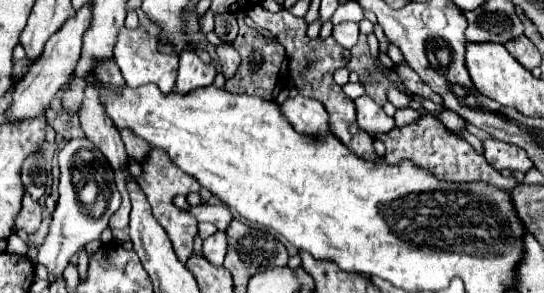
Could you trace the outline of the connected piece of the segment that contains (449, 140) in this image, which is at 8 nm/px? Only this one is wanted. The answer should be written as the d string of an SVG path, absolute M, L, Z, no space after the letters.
M425 112L421 114L421 118L417 118L415 122L403 126L403 128L393 128L391 132L383 134L383 136L375 136L377 140L381 140L385 146L387 146L387 152L385 152L385 160L389 164L397 164L401 160L411 160L415 162L417 166L423 166L427 168L431 174L435 174L437 178L441 180L447 180L447 182L477 182L477 180L483 180L483 182L489 182L489 184L495 184L507 192L511 192L515 188L515 178L513 176L501 176L495 168L491 168L487 164L487 160L477 154L473 150L473 146L451 134L437 116Z

